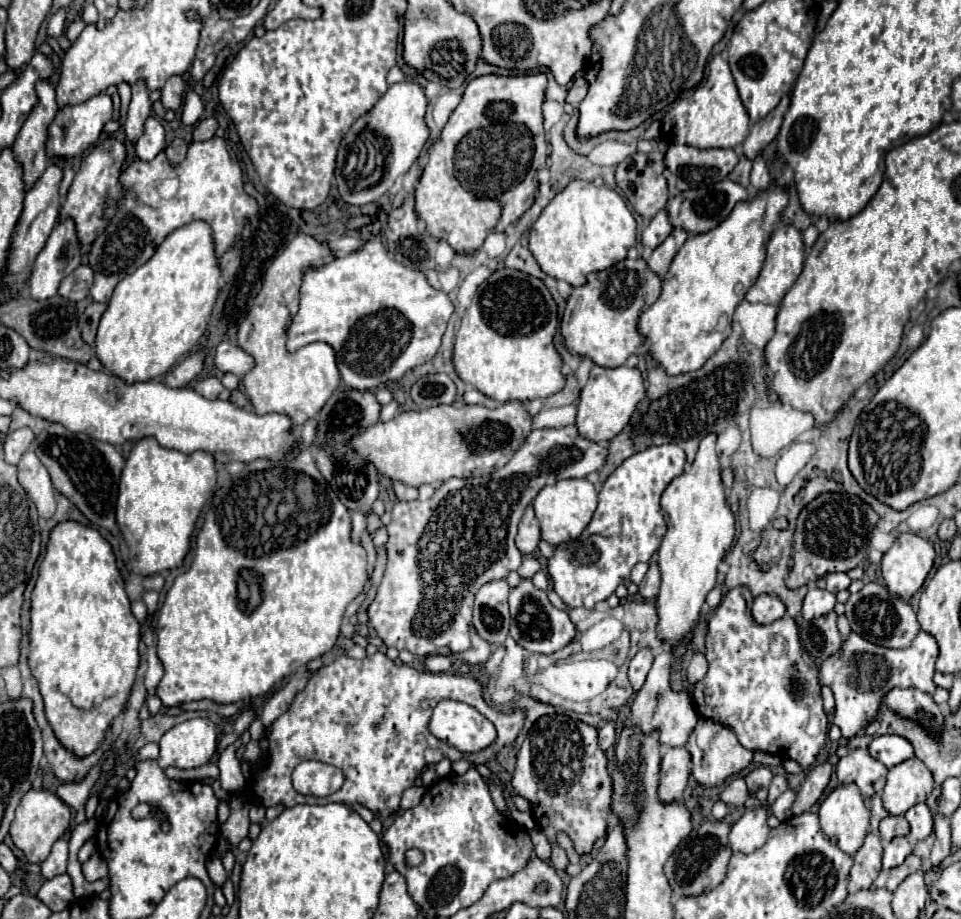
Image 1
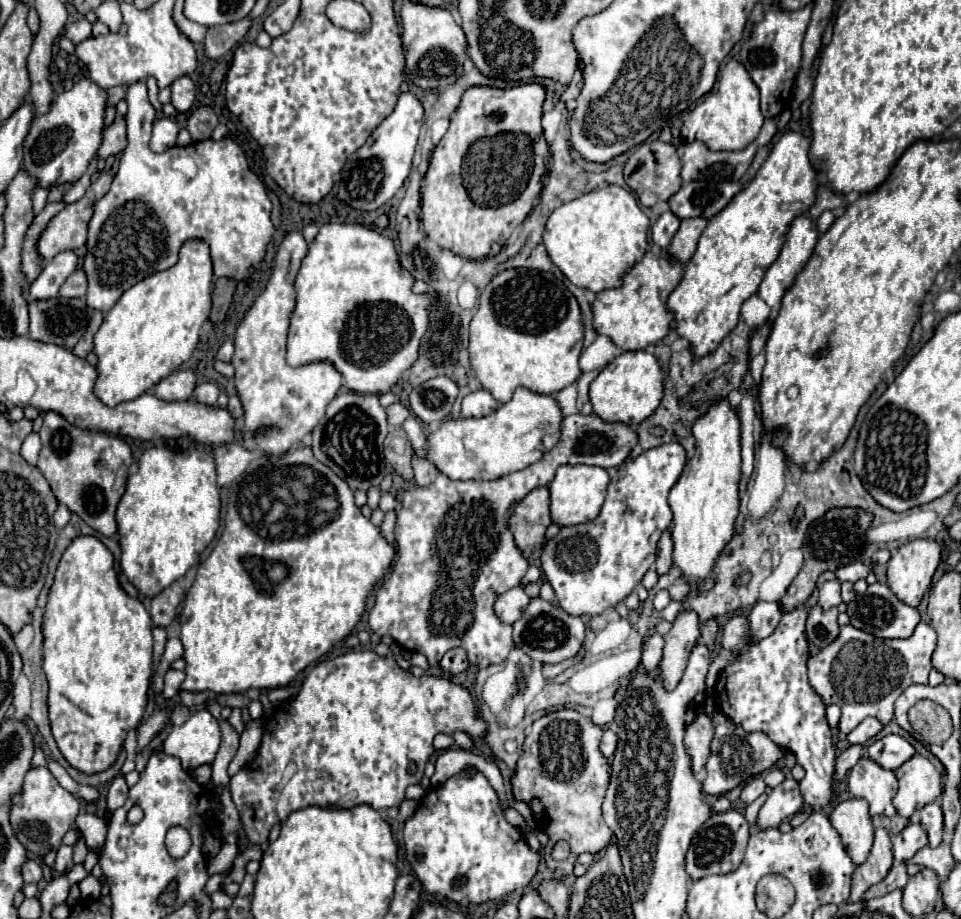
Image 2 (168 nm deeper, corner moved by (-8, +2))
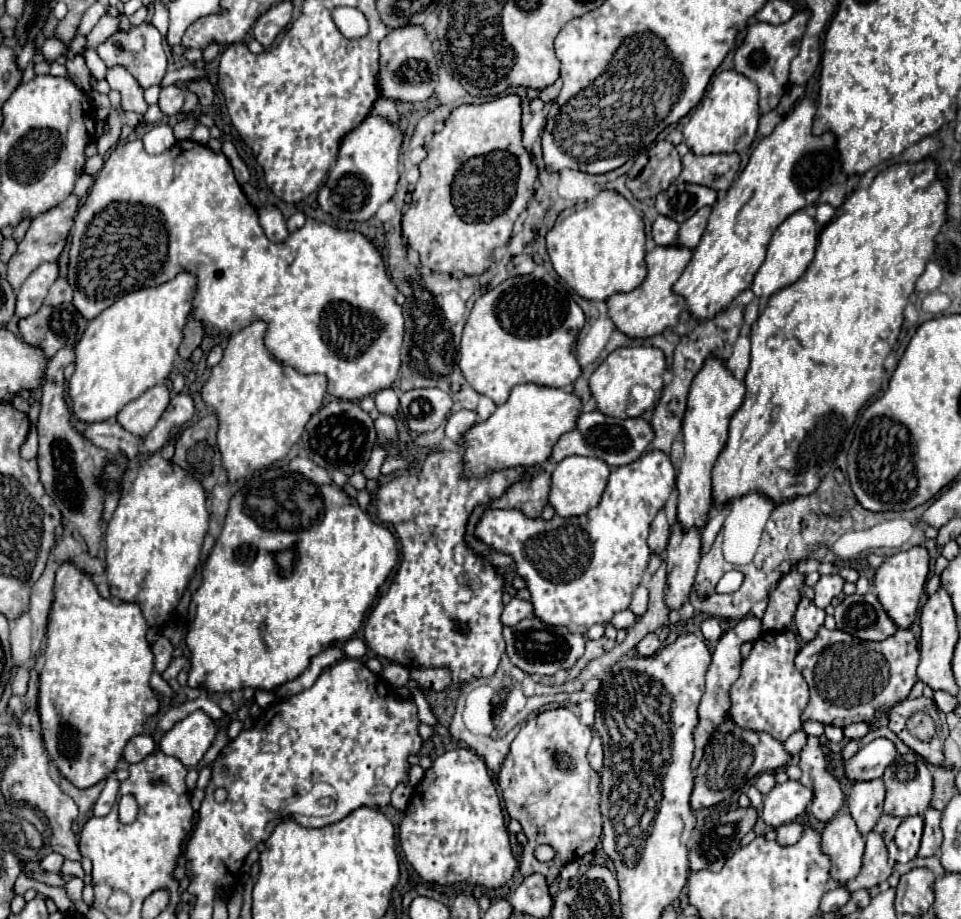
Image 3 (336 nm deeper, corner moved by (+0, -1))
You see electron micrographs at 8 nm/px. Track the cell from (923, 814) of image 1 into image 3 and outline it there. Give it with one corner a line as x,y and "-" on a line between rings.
926,809
922,817
924,817
924,835
922,835
922,845
920,845
918,855
932,857
932,855
938,855
940,845
942,845
942,833
940,833
942,813
936,809

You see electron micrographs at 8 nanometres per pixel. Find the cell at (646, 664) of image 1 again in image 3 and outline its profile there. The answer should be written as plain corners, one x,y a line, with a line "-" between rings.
648,633
648,635
636,645
636,655
640,655
640,657
652,657
660,647
662,647
662,643
660,643
658,635
656,635
656,633

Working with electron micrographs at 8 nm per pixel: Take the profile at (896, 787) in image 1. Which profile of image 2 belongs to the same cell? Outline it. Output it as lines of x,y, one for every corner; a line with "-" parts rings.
914,754
898,770
894,770
894,774
898,778
898,792
892,804
900,816
914,816
942,792
940,772
920,754

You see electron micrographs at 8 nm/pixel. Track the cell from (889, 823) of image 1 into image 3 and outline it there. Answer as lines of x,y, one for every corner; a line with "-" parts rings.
882,815
882,817
878,819
878,823
876,823
874,831
876,831
876,833
880,833
880,835
886,835
886,837
892,837
892,835
894,835
894,831
898,829
898,825
900,825
900,823
902,823
902,819
900,819
900,817

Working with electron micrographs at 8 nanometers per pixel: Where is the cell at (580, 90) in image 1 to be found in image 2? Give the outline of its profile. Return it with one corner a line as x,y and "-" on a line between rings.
576,72
576,74
572,76
572,82
570,82
568,88
564,90
564,94
560,96
560,100
562,100
562,102
572,102
572,100
576,100
576,96
580,94
580,88
582,88
582,76
580,76
580,72

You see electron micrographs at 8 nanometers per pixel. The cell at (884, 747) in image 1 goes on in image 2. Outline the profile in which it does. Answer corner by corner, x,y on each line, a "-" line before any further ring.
888,734
868,746
868,758
886,770
896,770
912,756
914,748
910,746
910,742
896,734

